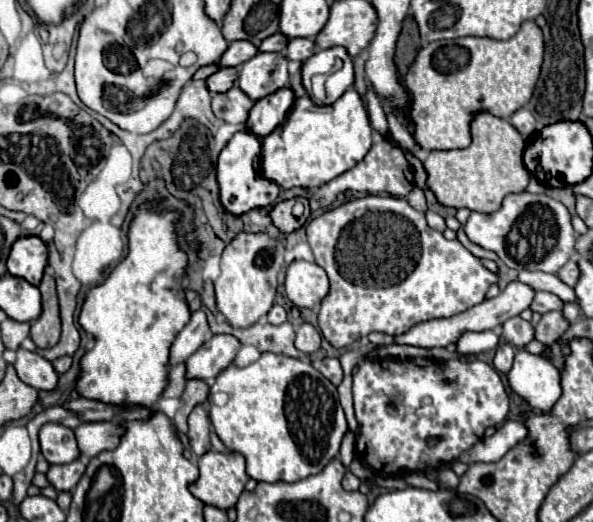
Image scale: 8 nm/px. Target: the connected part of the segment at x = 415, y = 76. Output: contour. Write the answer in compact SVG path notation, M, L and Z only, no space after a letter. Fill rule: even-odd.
M524 21L520 31L508 41L460 37L452 41L434 41L422 47L404 75L404 85L412 97L410 121L414 123L414 141L424 151L468 147L470 121L476 113L488 111L508 119L530 101L540 77L542 55L542 31L534 21Z

